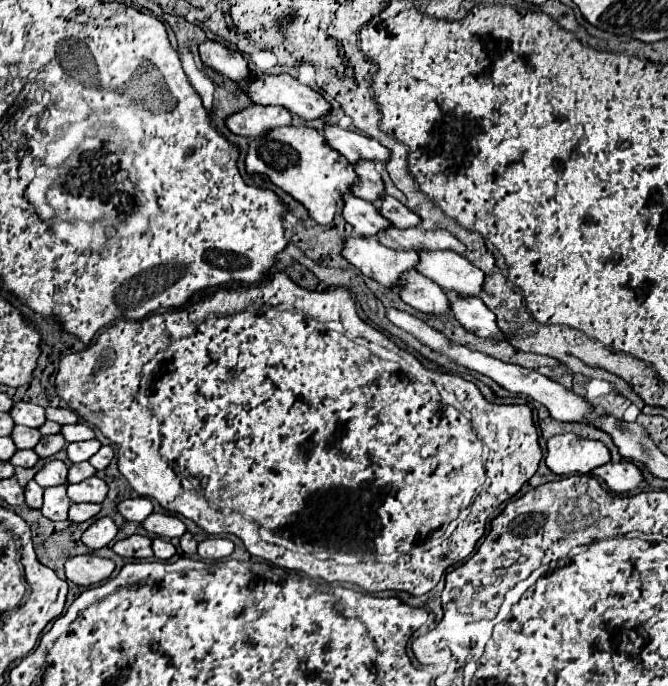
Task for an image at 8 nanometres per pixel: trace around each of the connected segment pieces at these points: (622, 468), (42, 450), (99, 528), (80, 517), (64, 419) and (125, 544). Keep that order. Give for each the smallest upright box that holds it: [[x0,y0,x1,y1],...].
[[591,461,643,493],[33,433,65,457],[81,517,117,549],[69,503,99,523],[45,407,79,425],[113,535,153,559]]

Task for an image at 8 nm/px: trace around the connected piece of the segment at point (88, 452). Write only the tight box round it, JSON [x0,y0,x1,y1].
[67,439,101,463]

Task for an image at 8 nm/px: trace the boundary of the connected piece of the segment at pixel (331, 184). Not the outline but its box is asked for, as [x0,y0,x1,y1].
[245,127,359,225]

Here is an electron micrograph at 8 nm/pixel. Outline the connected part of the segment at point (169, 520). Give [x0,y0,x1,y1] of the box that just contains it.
[141,513,187,539]

